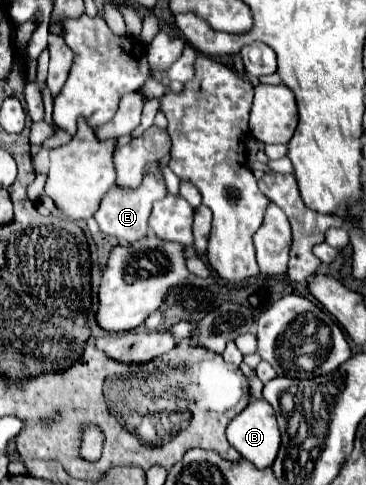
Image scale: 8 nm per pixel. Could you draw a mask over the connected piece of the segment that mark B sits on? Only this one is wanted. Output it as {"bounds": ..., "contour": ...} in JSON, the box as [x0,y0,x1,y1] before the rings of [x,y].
{"bounds":[228,399,280,467],"contour":[[[254,399],[228,423],[230,445],[256,467],[270,467],[278,455],[280,429],[274,409],[266,399]]]}

